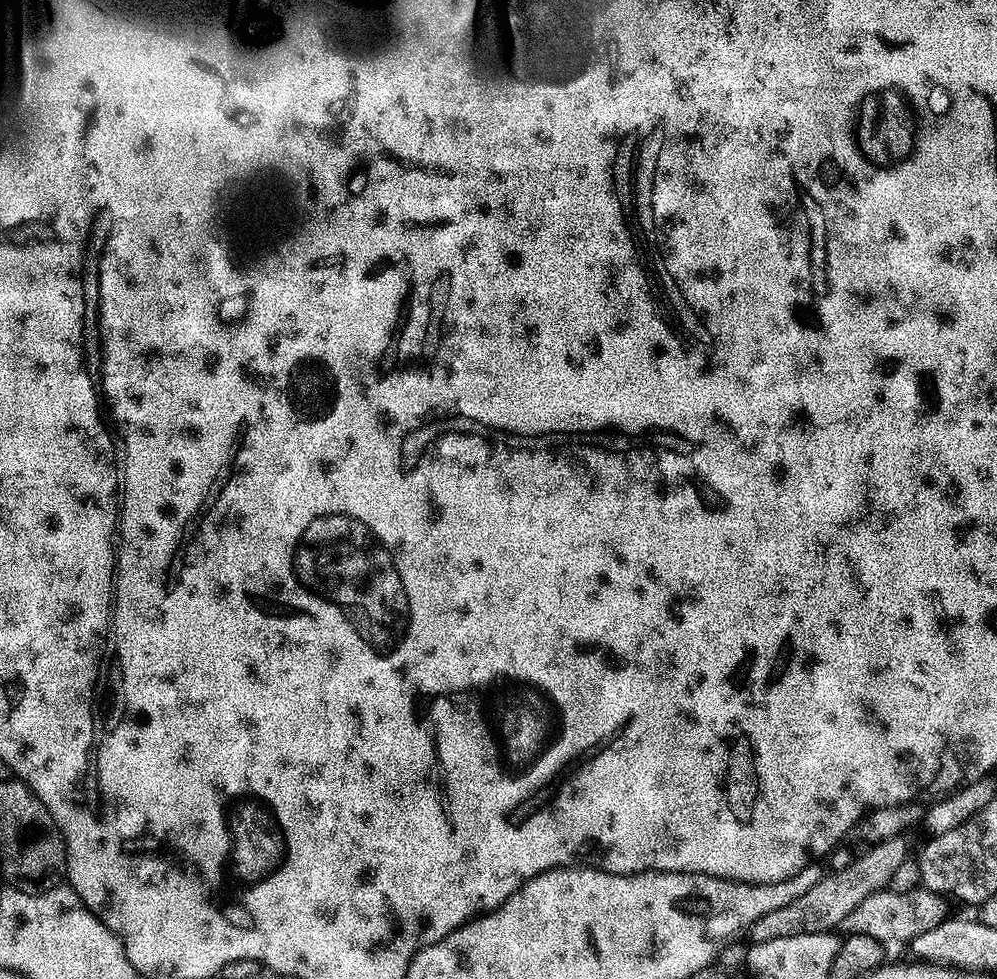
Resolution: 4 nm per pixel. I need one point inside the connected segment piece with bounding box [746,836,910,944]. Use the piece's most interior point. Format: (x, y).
(826, 905)

